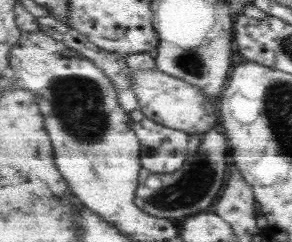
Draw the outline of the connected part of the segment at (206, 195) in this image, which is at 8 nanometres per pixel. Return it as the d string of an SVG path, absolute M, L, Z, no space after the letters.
M211 129L203 134L200 146L193 150L192 159L179 170L172 173L154 173L152 170L142 168L135 204L142 207L147 214L171 220L206 211L211 204L217 202L217 194L223 190L227 174L227 155L230 153L228 137Z

